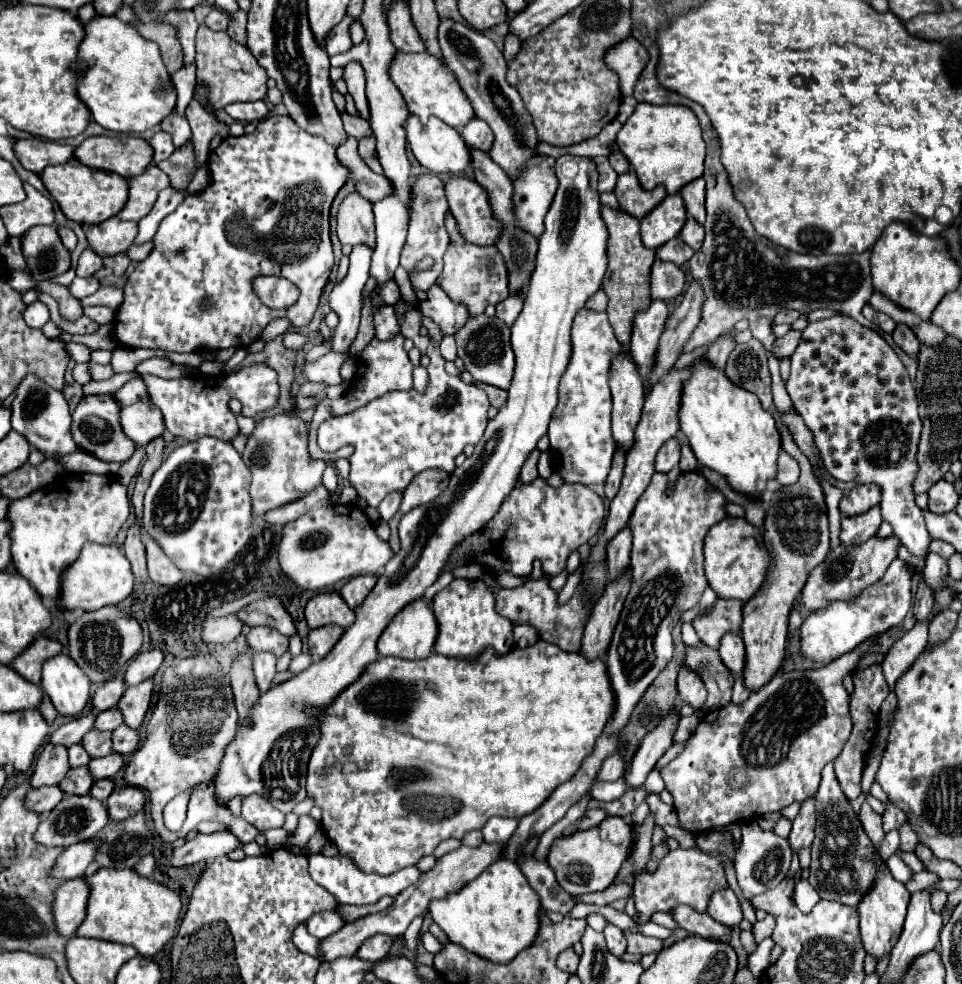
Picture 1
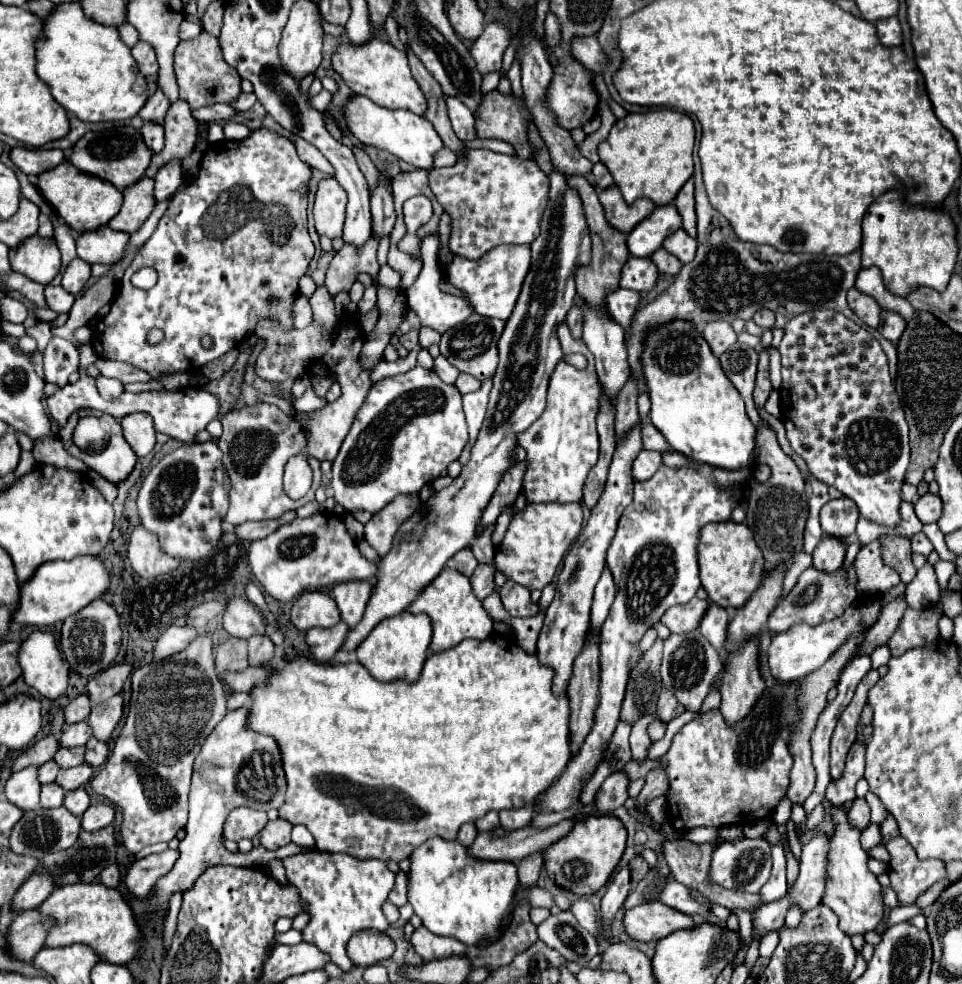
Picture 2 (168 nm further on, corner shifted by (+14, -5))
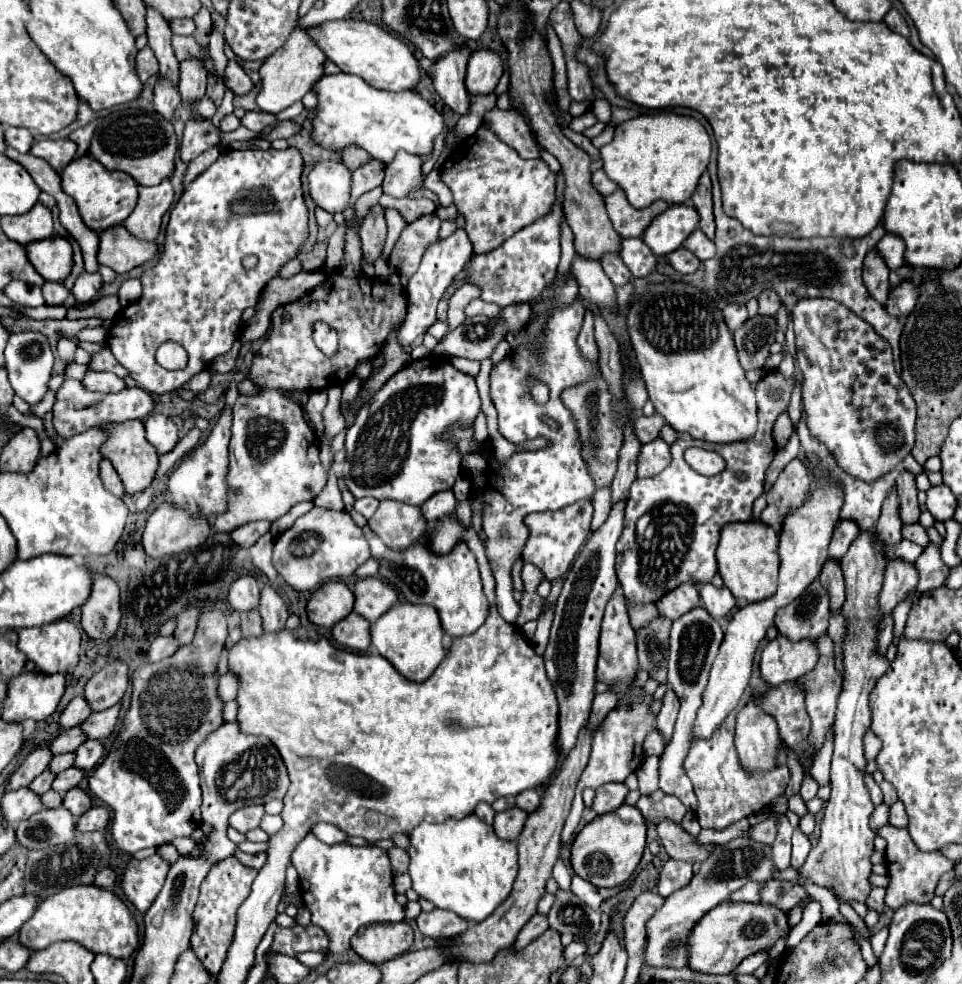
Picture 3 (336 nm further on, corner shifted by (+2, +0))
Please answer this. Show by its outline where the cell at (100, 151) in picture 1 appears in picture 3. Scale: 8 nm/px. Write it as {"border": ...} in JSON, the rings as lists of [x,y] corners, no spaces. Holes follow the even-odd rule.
{"border":[[[120,106],[98,120],[92,144],[88,148],[88,156],[98,160],[108,170],[120,170],[130,174],[140,186],[156,186],[172,174],[176,148],[178,142],[170,120],[164,120],[154,110],[146,112],[142,108]]]}

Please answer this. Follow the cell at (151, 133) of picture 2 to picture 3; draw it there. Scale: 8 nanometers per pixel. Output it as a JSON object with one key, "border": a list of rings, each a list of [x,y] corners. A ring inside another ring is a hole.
{"border":[[[158,78],[158,84],[154,88],[154,110],[160,112],[160,116],[170,120],[174,116],[178,104],[180,104],[178,88],[174,88],[168,80]]]}

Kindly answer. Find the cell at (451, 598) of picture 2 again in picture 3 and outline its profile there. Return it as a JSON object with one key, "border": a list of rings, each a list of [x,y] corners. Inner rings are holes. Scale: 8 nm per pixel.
{"border":[[[368,524],[362,528],[372,556],[380,562],[380,576],[392,584],[396,590],[404,594],[404,598],[412,604],[432,604],[438,614],[442,628],[448,636],[458,638],[476,632],[484,620],[488,618],[490,604],[482,590],[482,578],[476,564],[474,554],[468,550],[466,542],[456,544],[456,548],[448,556],[436,556],[428,550],[424,536],[412,544],[404,552],[394,552],[384,546],[384,542],[368,528]]]}

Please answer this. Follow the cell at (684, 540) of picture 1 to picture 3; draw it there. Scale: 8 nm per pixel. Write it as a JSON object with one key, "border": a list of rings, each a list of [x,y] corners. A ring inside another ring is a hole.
{"border":[[[770,372],[764,376],[756,386],[756,398],[758,398],[758,432],[752,440],[736,442],[736,444],[710,444],[704,440],[696,440],[688,434],[680,434],[678,440],[672,444],[672,462],[668,468],[664,468],[658,476],[652,478],[638,478],[628,496],[626,504],[626,518],[624,518],[624,532],[616,544],[618,556],[616,556],[616,574],[618,582],[624,590],[626,602],[630,606],[640,604],[656,604],[660,596],[672,592],[672,588],[678,588],[684,582],[704,582],[712,580],[716,574],[716,546],[718,546],[718,534],[726,522],[746,522],[752,520],[752,502],[764,492],[764,472],[770,466],[774,458],[774,438],[772,438],[772,426],[780,412],[788,408],[790,392],[792,392],[794,378],[784,380],[780,372]],[[762,390],[774,390],[774,398],[770,394],[764,394]],[[690,446],[698,446],[704,450],[712,450],[720,454],[726,460],[726,468],[708,478],[698,472],[694,472],[686,460],[684,450]],[[738,470],[744,470],[746,478],[738,478]]]}

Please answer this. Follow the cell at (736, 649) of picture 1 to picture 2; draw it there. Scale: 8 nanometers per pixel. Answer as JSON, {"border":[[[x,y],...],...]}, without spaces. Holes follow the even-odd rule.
{"border":[[[708,601],[708,609],[698,625],[698,631],[716,647],[724,649],[724,633],[728,627],[728,613],[724,607]]]}

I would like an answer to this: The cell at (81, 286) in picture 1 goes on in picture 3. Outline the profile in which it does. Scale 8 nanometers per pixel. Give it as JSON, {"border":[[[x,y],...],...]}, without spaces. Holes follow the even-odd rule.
{"border":[[[46,282],[42,288],[42,294],[44,294],[46,304],[50,304],[50,306],[60,306],[70,296],[70,292],[64,288],[62,282]]]}

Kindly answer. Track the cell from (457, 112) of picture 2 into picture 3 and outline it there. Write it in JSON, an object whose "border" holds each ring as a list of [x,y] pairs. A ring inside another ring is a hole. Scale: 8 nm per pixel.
{"border":[[[468,48],[450,52],[434,64],[434,74],[432,74],[432,86],[436,88],[438,96],[458,116],[466,116],[470,112],[470,92],[464,88],[468,58],[470,58]]]}

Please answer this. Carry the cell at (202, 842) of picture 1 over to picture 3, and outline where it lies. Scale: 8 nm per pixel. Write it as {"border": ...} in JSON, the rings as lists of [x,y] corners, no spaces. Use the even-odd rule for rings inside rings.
{"border":[[[154,854],[144,860],[130,860],[122,876],[122,888],[126,898],[140,910],[146,912],[160,892],[170,862],[160,854]]]}

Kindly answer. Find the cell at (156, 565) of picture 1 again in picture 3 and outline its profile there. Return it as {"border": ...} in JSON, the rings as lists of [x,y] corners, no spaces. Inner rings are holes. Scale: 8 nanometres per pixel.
{"border":[[[170,502],[160,504],[148,518],[142,546],[150,558],[164,558],[204,544],[210,534],[206,520],[190,516]]]}

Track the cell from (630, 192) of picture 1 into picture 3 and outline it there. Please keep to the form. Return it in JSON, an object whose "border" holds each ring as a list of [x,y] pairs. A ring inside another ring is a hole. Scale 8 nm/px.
{"border":[[[616,190],[610,196],[604,198],[606,200],[606,210],[608,216],[614,224],[614,230],[622,236],[622,238],[640,238],[642,232],[648,228],[648,224],[652,222],[654,216],[662,214],[668,204],[664,200],[656,200],[654,204],[650,204],[648,208],[632,208],[632,204],[628,204],[624,190]]]}

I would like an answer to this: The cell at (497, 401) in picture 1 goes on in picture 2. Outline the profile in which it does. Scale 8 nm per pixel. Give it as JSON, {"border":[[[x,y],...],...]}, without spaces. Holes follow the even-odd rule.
{"border":[[[460,373],[460,377],[456,379],[456,387],[462,395],[466,393],[472,393],[472,391],[478,391],[480,389],[480,381],[468,373]]]}

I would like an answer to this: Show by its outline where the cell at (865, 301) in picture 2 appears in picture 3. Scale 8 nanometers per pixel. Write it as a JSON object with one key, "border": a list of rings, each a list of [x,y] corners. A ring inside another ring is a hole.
{"border":[[[876,250],[868,252],[868,256],[864,258],[864,272],[862,272],[862,280],[864,286],[868,288],[868,294],[874,300],[880,300],[880,304],[886,302],[888,292],[890,292],[890,282],[888,282],[888,266],[884,264],[884,260],[876,254]]]}

